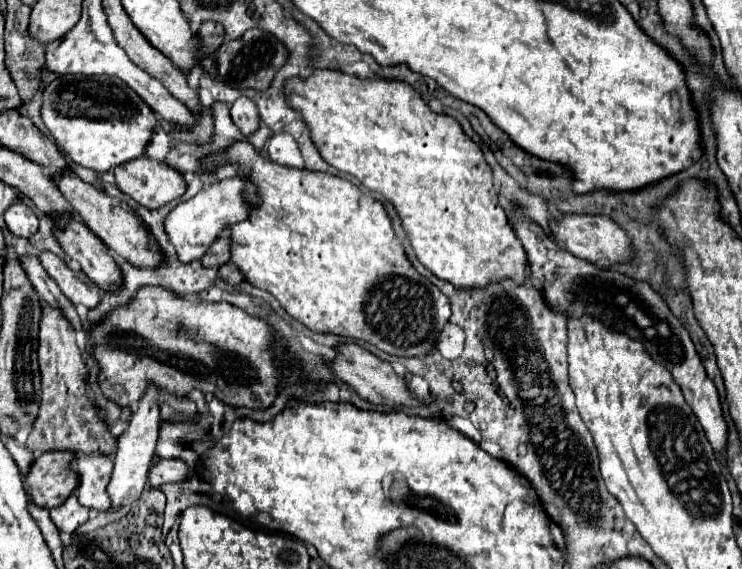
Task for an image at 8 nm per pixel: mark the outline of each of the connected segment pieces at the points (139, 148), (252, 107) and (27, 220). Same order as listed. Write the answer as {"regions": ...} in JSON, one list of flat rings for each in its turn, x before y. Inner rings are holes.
{"regions":[[[84,74,62,76,44,88,42,120,72,162,98,174,140,158,158,126,152,108,122,80]],[[240,96,232,108,230,108,230,114,232,114,232,122,238,126,238,130,244,134,244,136,250,136,258,130,260,126,260,114,258,114,258,108,256,104,246,98,246,96]],[[24,202,10,204,4,212,4,222,6,222,6,228,12,234,22,236,22,238,28,238,28,236,36,234,36,230,38,230,36,214]]]}

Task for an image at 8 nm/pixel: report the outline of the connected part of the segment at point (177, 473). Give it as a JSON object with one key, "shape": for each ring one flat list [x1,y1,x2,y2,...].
{"shape":[[160,460,152,472,152,484,168,484,168,482,186,482,190,478,190,468,182,460]]}

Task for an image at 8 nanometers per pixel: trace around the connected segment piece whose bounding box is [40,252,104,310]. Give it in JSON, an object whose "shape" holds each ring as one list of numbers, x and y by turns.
{"shape":[[44,252,40,256,40,262,74,306,82,304,92,310,102,302,104,292,84,272,72,272,66,262,62,262,56,254,50,252]]}

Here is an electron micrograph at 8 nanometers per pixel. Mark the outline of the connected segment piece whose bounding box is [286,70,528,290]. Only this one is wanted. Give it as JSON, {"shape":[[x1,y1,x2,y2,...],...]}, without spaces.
{"shape":[[314,70,308,80,288,80,286,96,288,104,304,116,324,162,358,178,362,186,354,186,362,194,380,193,394,204,418,260,434,276,458,290,486,288,506,278,524,284,528,278,526,252,498,204,492,172,484,162,482,150,462,132,454,118,434,114,420,94,404,82,362,80,340,70]]}

